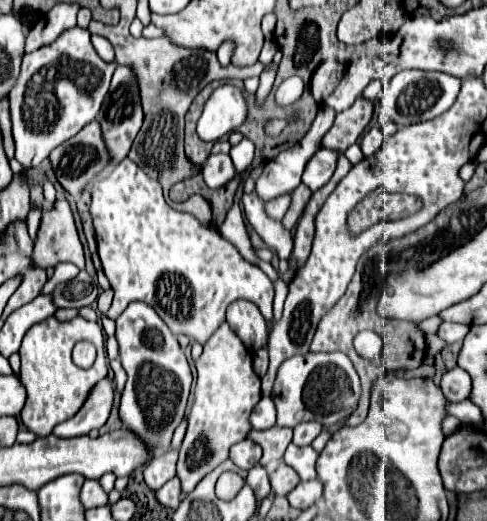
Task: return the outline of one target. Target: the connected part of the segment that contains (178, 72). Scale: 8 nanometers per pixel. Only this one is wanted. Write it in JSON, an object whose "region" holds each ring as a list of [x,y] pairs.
{"region":[[[129,18],[121,20],[117,26],[105,26],[101,22],[91,22],[89,32],[107,38],[115,48],[115,62],[117,64],[129,64],[133,70],[137,70],[137,80],[141,86],[141,102],[145,112],[143,130],[137,134],[133,142],[133,150],[129,152],[129,158],[151,178],[157,178],[163,186],[165,200],[171,208],[179,212],[189,212],[197,216],[203,224],[211,222],[211,206],[207,202],[183,202],[175,204],[169,198],[169,188],[175,182],[181,182],[185,178],[191,178],[201,172],[201,164],[193,164],[185,152],[183,152],[183,128],[185,128],[185,114],[193,102],[193,98],[213,80],[247,80],[251,76],[259,76],[263,72],[263,64],[255,62],[253,66],[221,66],[215,52],[209,50],[197,50],[197,48],[185,48],[179,44],[173,44],[169,38],[133,38],[129,34]]]}

